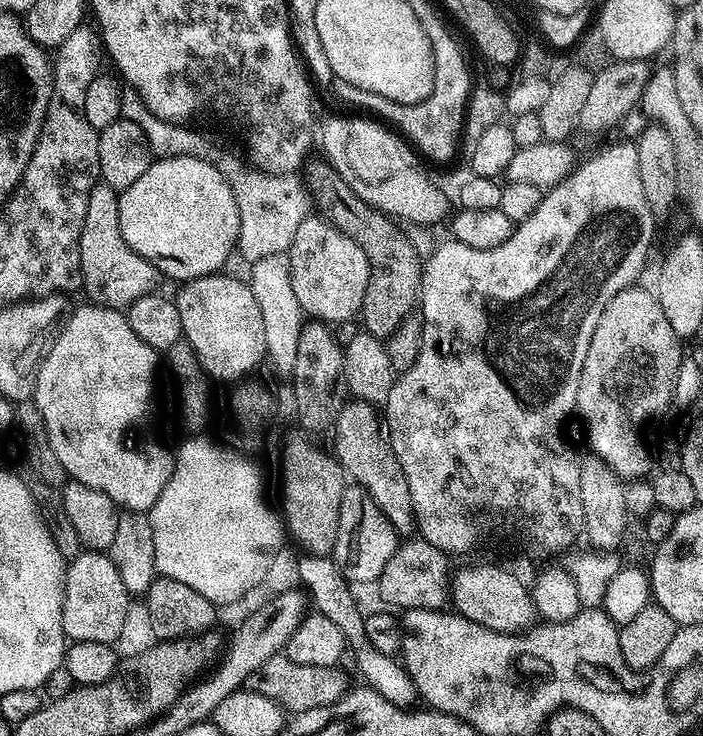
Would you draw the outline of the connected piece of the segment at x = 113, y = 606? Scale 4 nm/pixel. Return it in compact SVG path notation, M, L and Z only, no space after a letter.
M81 551L67 565L64 573L64 605L62 630L69 641L102 642L115 645L128 620L130 593L122 586L122 578L114 562L104 552Z

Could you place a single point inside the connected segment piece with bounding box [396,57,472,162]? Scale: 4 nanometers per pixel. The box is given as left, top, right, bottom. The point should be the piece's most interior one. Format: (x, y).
(433, 126)

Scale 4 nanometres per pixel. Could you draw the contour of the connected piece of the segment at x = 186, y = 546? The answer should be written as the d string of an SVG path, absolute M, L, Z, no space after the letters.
M193 435L188 438L192 440L185 442L184 449L175 453L170 482L162 490L160 503L150 509L154 558L159 575L183 582L190 590L198 590L211 604L229 606L262 582L270 562L285 543L286 529L264 497L264 480L260 477L259 466L242 453L206 437Z

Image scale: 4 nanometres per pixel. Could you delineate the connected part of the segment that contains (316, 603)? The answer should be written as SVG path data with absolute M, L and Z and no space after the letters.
M305 555L299 559L299 576L303 587L309 594L315 611L333 622L338 630L342 630L344 643L354 654L356 659L355 671L367 687L373 688L386 702L394 702L394 706L411 709L412 703L417 703L418 697L416 687L405 670L403 663L396 656L381 654L372 645L370 638L366 635L365 613L361 611L352 591L351 583L342 574L333 557Z

